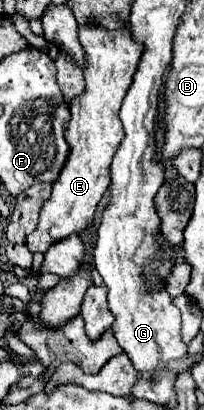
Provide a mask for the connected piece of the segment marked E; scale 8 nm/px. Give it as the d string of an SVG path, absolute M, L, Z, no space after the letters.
M85 22L85 26L79 26L79 42L85 50L85 90L69 104L71 120L65 138L71 146L71 154L57 182L53 184L51 198L41 208L35 232L27 236L27 246L31 252L45 252L51 242L61 240L73 232L79 234L91 226L95 208L111 184L109 166L123 138L119 108L143 54L143 46L133 40L129 28L105 30L103 26Z

